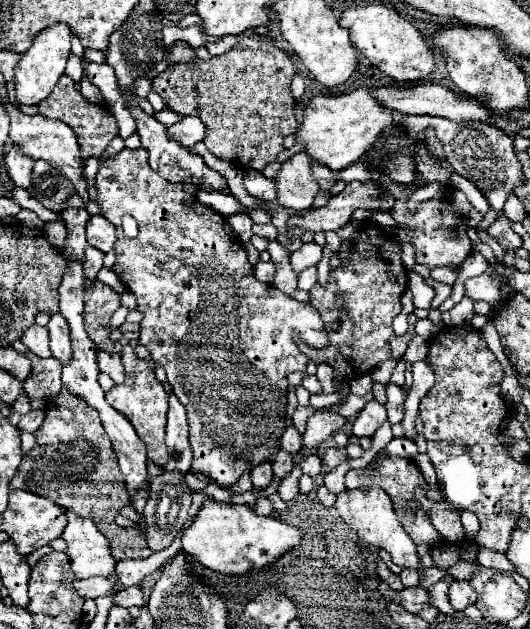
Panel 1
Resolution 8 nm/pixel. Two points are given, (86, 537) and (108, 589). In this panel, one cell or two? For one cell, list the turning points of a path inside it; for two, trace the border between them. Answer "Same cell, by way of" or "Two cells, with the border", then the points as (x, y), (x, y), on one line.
Two cells, with the border (77, 580), (89, 579), (90, 577), (97, 576), (108, 576), (115, 572)

